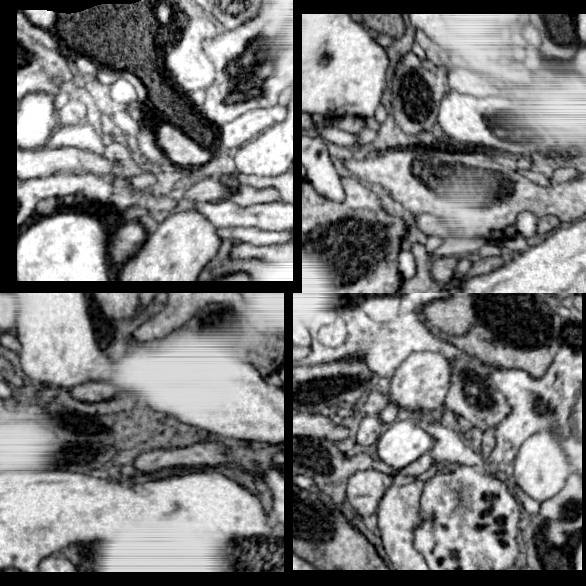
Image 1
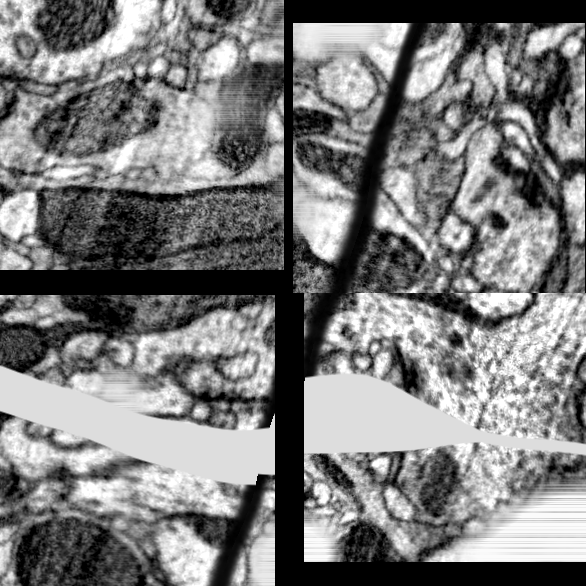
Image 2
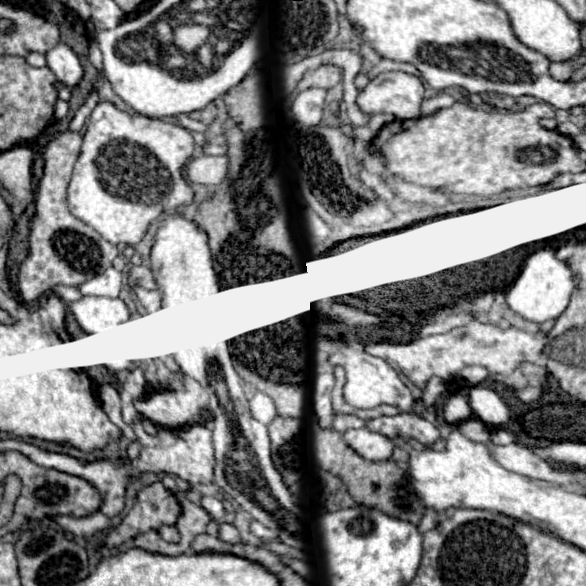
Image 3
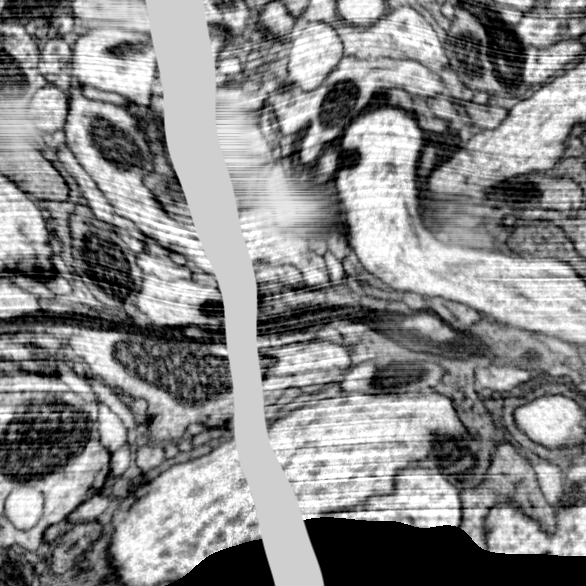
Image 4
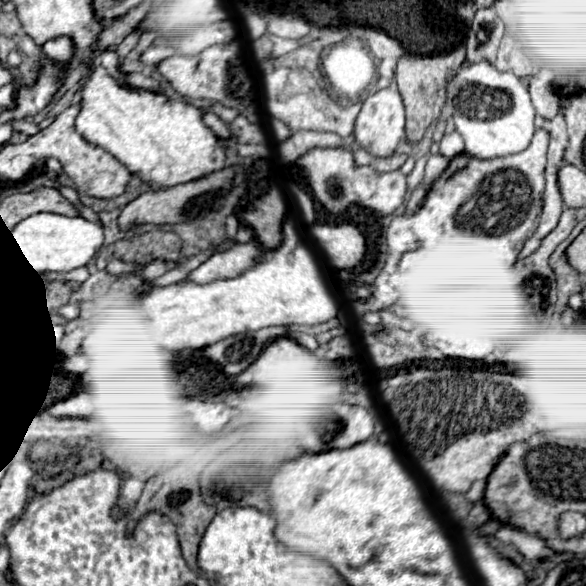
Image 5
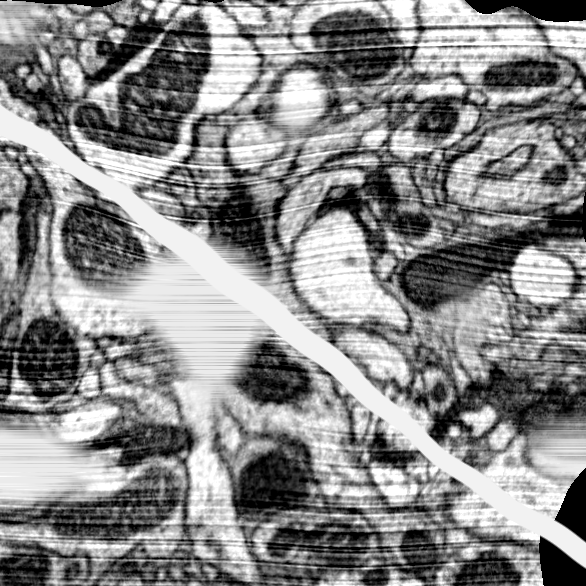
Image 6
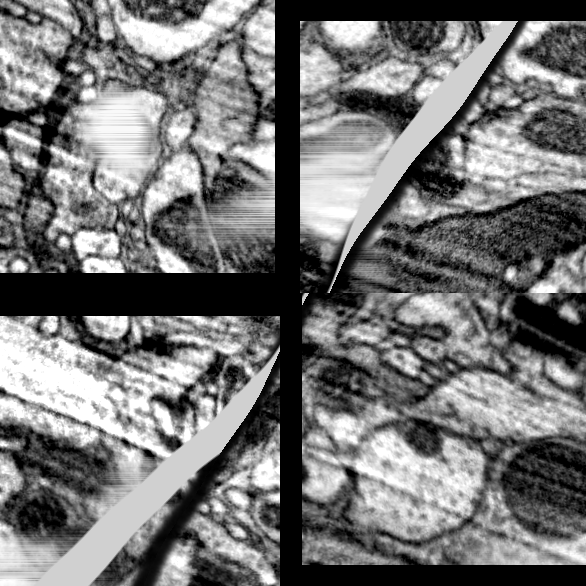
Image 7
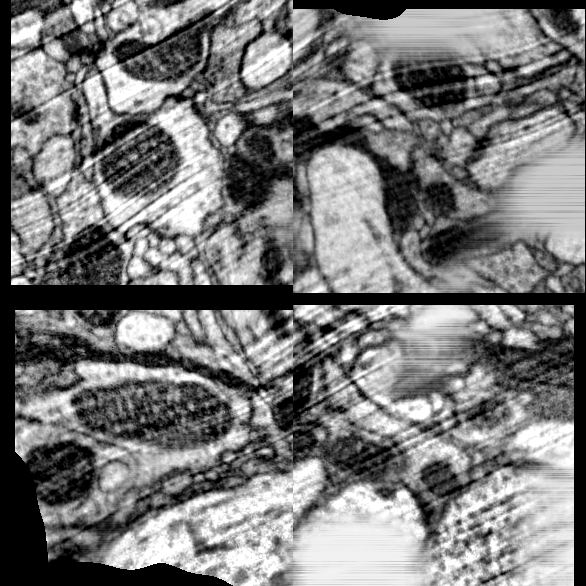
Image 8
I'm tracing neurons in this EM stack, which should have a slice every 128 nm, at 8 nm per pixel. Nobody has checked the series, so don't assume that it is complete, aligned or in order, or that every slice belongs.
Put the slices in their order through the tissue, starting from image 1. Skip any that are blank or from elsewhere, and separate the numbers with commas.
1, 4, 5, 8, 6, 3, 7, 2

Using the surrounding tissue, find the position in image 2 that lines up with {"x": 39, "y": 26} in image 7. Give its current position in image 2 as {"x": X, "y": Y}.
{"x": 557, "y": 55}

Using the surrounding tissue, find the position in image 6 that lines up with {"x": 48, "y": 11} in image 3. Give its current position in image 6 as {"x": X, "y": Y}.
{"x": 15, "y": 81}

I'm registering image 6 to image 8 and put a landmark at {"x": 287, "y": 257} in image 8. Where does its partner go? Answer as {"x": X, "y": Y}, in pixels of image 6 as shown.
{"x": 261, "y": 348}

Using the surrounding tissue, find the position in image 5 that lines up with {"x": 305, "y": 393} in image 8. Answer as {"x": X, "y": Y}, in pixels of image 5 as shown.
{"x": 352, "y": 380}

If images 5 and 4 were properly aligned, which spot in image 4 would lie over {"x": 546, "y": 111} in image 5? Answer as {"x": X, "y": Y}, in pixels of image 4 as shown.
{"x": 56, "y": 44}

